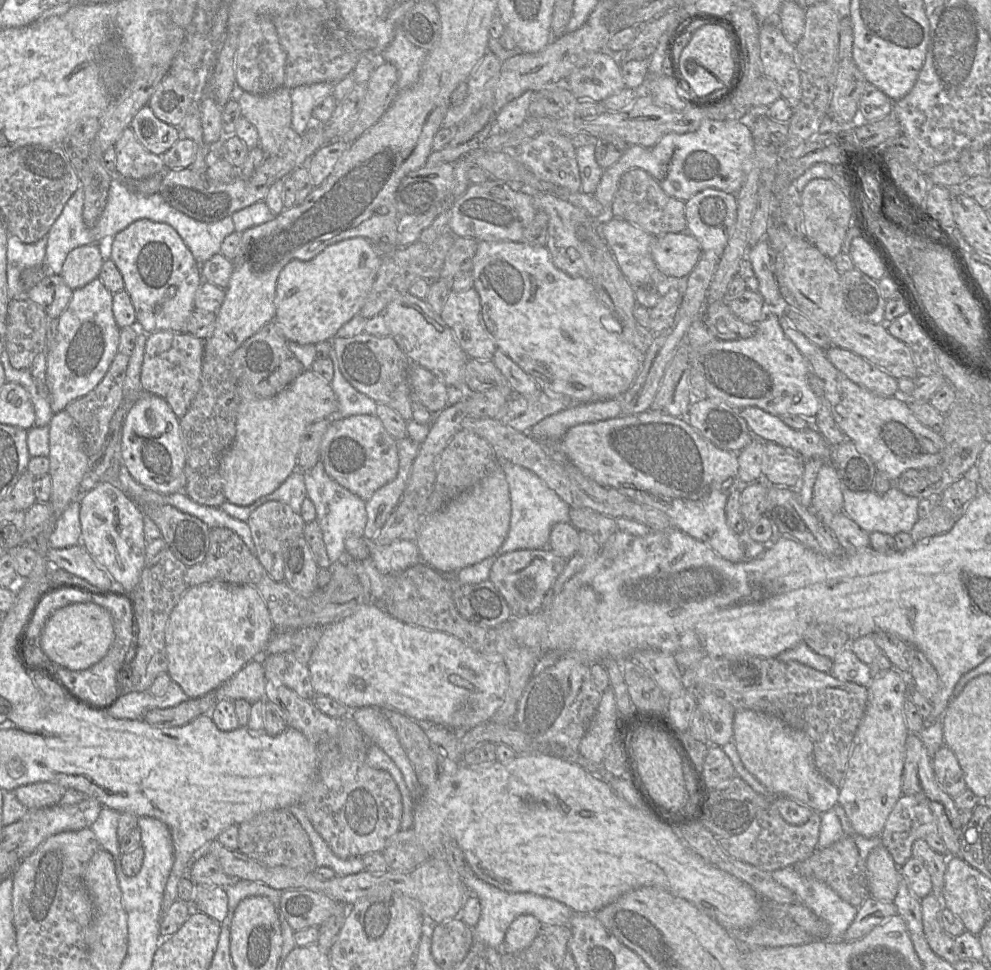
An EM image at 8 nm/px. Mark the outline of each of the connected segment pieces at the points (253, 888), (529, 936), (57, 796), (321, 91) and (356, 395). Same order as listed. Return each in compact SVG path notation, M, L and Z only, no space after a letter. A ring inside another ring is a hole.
M234 880L232 884L222 887L222 888L224 888L228 896L228 913L225 920L221 922L221 924L228 923L229 928L230 928L230 923L231 923L235 909L237 908L240 901L246 897L250 897L250 896L267 897L277 907L277 910L278 910L280 894L282 891L275 890L261 882L255 882L255 881L250 881L250 880Z
M533 915L518 916L506 932L502 951L515 953L527 948L537 937L541 927L542 923Z
M37 782L16 788L13 792L27 810L58 804L66 788L51 782Z
M321 82L291 89L291 128L302 135L312 124L312 111L319 101L331 94L336 83Z
M331 348L328 358L334 367L331 387L338 401L338 410L330 420L346 418L354 415L375 415L377 403L367 395L356 390L340 371L335 350Z

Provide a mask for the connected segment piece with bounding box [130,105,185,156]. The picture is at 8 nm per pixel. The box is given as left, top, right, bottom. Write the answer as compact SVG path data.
M148 105L136 113L130 127L141 145L159 156L166 153L180 138L185 138L178 127L158 119Z

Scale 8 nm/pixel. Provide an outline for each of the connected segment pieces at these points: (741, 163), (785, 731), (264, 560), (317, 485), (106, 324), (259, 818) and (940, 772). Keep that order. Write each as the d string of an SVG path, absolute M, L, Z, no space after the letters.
M741 118L705 119L696 131L666 134L652 147L629 145L619 160L603 171L593 195L608 209L621 177L632 168L645 170L666 194L684 202L707 188L736 195L744 183L753 152L754 140L748 121Z
M737 710L733 722L733 741L744 767L772 796L784 796L824 813L838 804L839 788L816 768L814 747L804 731L794 728L779 717L754 710Z
M272 500L255 509L249 516L247 524L251 530L258 560L273 580L277 582L284 581L283 553L285 551L285 543L296 537L303 536L306 522L300 513L295 513L288 504Z
M321 460L312 469L304 472L304 479L307 497L316 508L316 521L321 527L330 563L346 558L345 539L349 536L364 537L367 522L365 501L332 479Z
M99 277L73 290L68 306L59 316L53 347L47 349L46 384L52 412L65 410L72 401L92 391L103 379L118 353L120 329L112 311L113 294Z
M288 809L261 812L238 825L237 850L268 867L284 866L314 873L316 861L309 836Z
M945 744L932 757L932 767L940 787L953 799L967 789L958 760Z

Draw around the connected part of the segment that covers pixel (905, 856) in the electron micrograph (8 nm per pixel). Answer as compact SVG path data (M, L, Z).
M902 794L889 814L880 837L882 845L886 847L898 867L903 866L912 857L913 843L918 839L926 841L929 847L939 854L947 853L938 831L937 820L927 799L922 795Z

